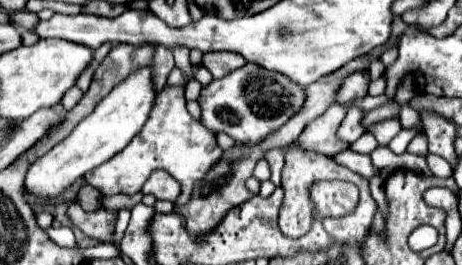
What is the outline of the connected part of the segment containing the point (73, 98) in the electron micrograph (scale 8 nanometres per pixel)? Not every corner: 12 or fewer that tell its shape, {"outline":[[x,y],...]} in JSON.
{"outline":[[74,86],[64,94],[62,106],[64,110],[74,108],[82,92]]}

